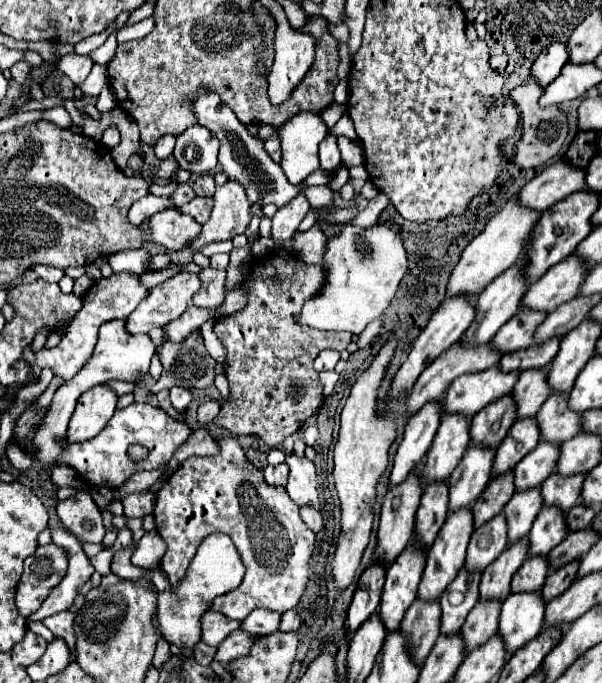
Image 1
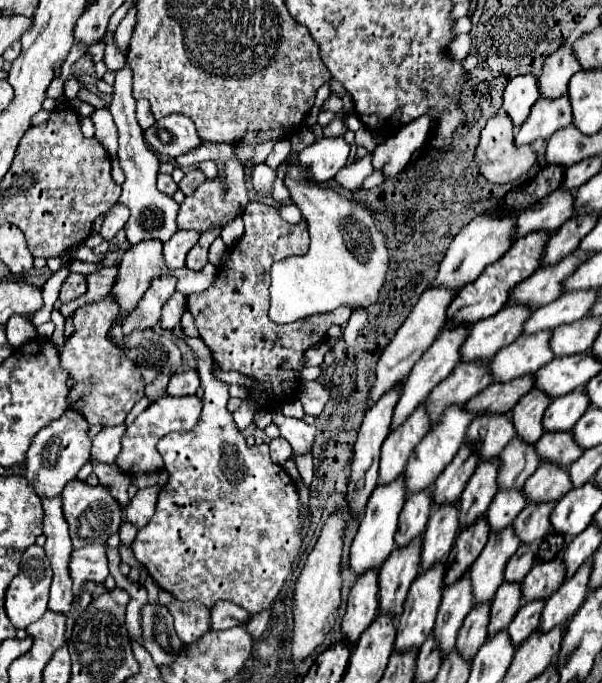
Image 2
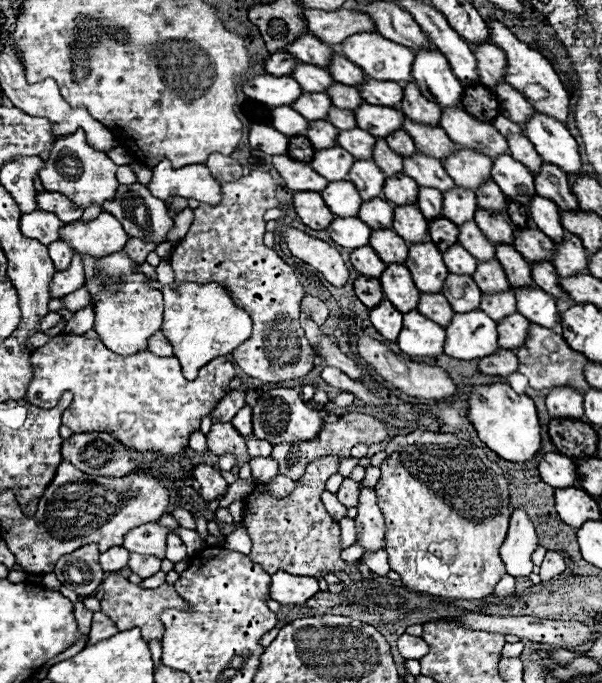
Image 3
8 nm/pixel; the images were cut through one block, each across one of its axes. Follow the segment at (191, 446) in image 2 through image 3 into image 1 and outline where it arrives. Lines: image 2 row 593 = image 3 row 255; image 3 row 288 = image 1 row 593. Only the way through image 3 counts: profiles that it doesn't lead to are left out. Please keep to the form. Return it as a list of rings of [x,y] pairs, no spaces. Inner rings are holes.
[[[222,438],[218,444],[220,452],[216,456],[204,456],[204,458],[192,456],[186,462],[182,462],[182,466],[162,484],[160,492],[156,494],[156,508],[154,508],[156,530],[168,544],[160,568],[164,568],[170,584],[176,586],[184,578],[186,568],[194,558],[200,542],[212,532],[224,532],[232,538],[236,550],[240,552],[242,562],[246,566],[246,576],[236,590],[218,596],[212,604],[212,610],[234,620],[244,620],[256,608],[286,612],[300,602],[300,596],[306,588],[316,534],[304,524],[298,506],[288,498],[286,490],[268,486],[264,482],[264,474],[248,462],[244,450],[236,440]]]

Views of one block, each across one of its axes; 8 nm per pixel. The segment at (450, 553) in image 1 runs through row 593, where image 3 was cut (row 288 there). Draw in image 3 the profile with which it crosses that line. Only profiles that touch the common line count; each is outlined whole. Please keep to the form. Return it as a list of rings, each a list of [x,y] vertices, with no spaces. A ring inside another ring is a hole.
[[[422,242],[420,246],[410,246],[404,266],[412,272],[412,278],[420,292],[438,294],[448,276],[448,268],[442,262],[442,254],[432,242]]]

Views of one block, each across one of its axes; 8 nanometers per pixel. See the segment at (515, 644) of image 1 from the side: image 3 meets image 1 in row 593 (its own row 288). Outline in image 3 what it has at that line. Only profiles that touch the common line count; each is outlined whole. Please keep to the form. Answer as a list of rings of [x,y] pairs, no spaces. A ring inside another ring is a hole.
[[[532,286],[532,288],[520,288],[514,290],[518,300],[518,312],[528,318],[534,324],[540,324],[550,330],[560,330],[560,312],[556,308],[556,302],[550,294],[544,290]]]

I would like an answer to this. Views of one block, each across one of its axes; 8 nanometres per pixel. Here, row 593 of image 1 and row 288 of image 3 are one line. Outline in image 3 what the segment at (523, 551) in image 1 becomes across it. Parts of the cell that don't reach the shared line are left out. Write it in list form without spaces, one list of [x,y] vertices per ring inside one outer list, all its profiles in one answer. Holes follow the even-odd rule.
[[[498,260],[492,262],[480,262],[476,268],[476,274],[472,276],[476,280],[476,284],[480,286],[480,290],[484,294],[496,294],[496,292],[506,292],[510,288],[506,274],[500,266]]]

